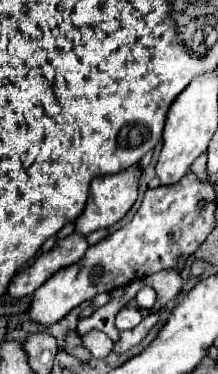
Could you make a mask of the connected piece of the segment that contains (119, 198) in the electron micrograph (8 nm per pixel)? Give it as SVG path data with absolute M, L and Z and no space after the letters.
M134 164L128 170L118 172L114 176L110 174L110 176L94 178L90 182L90 196L88 196L86 206L84 206L84 212L76 218L76 230L86 236L86 234L90 234L90 232L94 232L98 228L108 228L108 226L116 224L118 220L122 220L124 214L132 208L132 204L138 198L140 176L142 176L142 168L138 164Z

